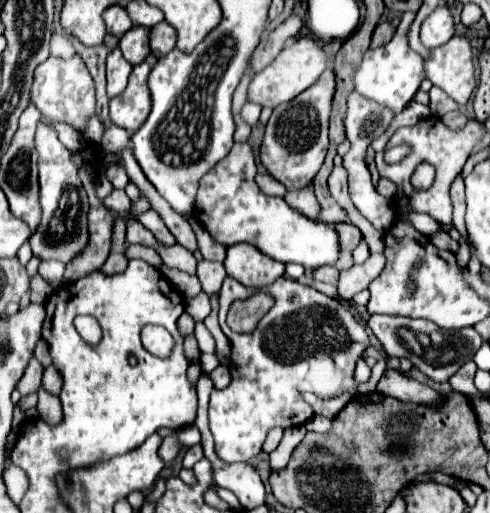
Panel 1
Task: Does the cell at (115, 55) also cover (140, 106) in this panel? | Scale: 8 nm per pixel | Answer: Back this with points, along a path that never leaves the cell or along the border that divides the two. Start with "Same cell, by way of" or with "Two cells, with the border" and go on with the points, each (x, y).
Two cells, with the border (111, 99), (124, 92), (133, 67)

